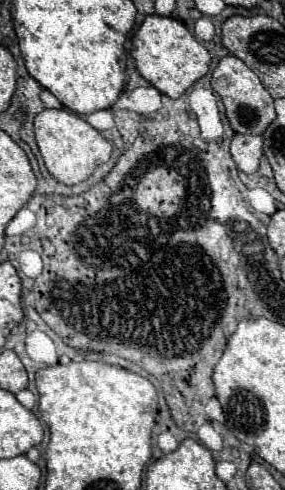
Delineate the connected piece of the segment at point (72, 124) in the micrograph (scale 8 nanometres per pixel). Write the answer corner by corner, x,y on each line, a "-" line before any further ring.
44,109
34,119
34,133
48,173
64,185
78,185
88,179
100,163
112,155
112,145
80,115
66,109

